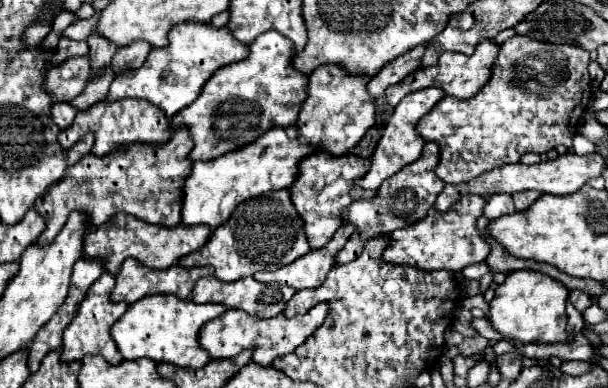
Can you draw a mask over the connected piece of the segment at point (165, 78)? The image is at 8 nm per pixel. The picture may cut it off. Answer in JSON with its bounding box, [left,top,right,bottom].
[108,22,248,118]

